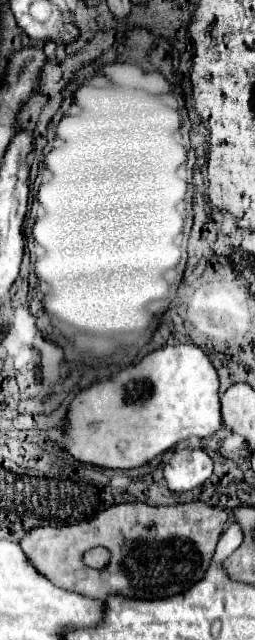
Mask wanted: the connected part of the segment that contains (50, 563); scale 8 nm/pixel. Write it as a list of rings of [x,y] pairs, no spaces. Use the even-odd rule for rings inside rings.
[[[199,500],[159,508],[145,502],[125,502],[113,504],[95,518],[75,526],[35,526],[19,540],[19,546],[29,562],[37,566],[37,572],[57,584],[57,588],[95,600],[107,598],[109,594],[145,600],[163,598],[185,592],[203,578],[225,520],[227,512],[223,508],[215,508]],[[95,546],[105,546],[109,550]]]

